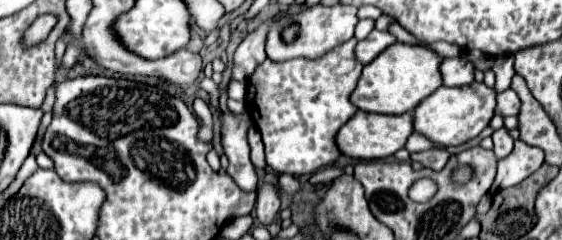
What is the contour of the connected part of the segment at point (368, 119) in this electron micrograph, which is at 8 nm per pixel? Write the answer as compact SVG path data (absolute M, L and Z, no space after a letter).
M358 111L346 123L346 127L338 131L338 147L342 149L344 155L356 157L356 159L386 159L386 157L392 157L398 149L402 149L412 133L414 133L412 113L376 115L376 113Z

